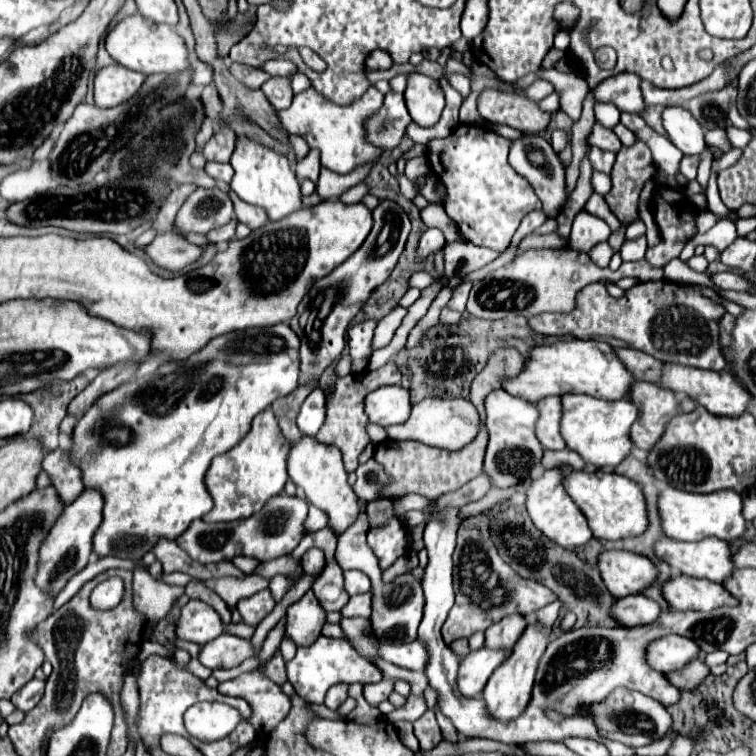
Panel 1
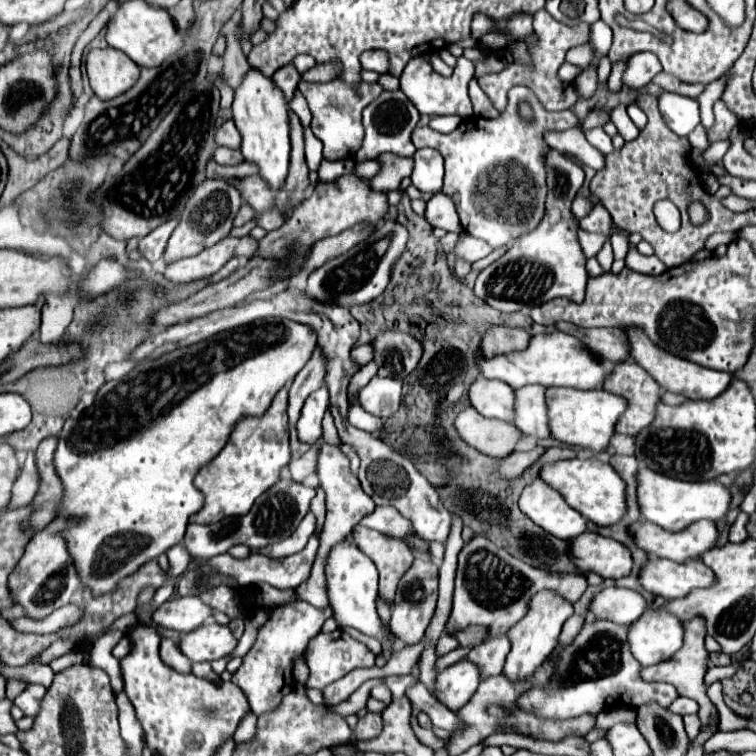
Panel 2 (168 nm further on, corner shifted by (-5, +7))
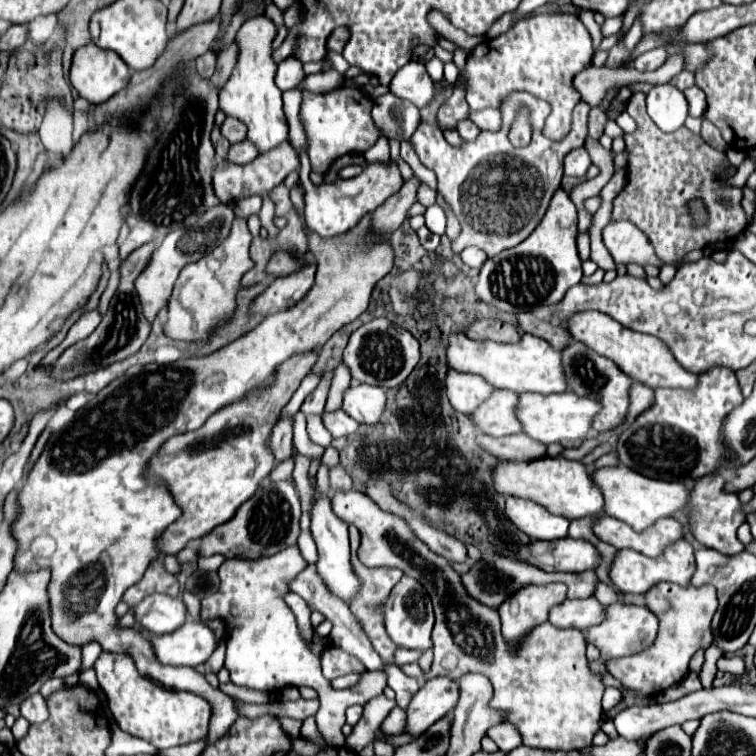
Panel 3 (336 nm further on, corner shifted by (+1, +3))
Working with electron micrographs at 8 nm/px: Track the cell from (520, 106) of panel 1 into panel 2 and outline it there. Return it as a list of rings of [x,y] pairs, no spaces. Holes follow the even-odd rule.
[[[546,9],[536,11],[534,13],[534,31],[538,41],[534,45],[528,45],[528,53],[534,55],[532,65],[522,65],[522,63],[512,63],[508,65],[504,71],[496,73],[496,75],[486,75],[482,79],[478,79],[482,91],[492,99],[492,103],[496,105],[498,111],[502,111],[506,107],[506,93],[514,87],[514,85],[526,85],[530,87],[538,99],[542,101],[542,105],[548,111],[564,111],[576,105],[578,101],[578,91],[574,87],[574,83],[566,85],[558,79],[558,69],[564,63],[564,57],[568,53],[570,47],[576,45],[586,45],[590,41],[590,25],[588,23],[578,23],[578,27],[568,27],[558,23]]]

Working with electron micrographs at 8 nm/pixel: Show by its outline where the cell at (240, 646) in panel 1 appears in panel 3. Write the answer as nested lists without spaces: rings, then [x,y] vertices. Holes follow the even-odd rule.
[[[188,621],[184,623],[184,627],[180,627],[180,631],[152,639],[152,647],[160,663],[196,667],[200,663],[206,663],[214,653],[216,635],[208,625]]]

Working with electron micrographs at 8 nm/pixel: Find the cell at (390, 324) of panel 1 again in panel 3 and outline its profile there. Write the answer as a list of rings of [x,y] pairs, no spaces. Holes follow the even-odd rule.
[[[340,363],[340,365],[332,371],[332,385],[330,385],[328,401],[326,401],[326,411],[336,411],[336,407],[342,405],[344,391],[350,387],[350,383],[352,383],[350,369],[348,369],[344,363]]]

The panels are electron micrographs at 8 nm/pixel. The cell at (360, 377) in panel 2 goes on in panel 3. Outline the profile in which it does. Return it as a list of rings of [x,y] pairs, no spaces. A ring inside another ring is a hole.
[[[338,409],[334,413],[324,413],[322,421],[324,421],[324,427],[332,433],[332,437],[342,437],[342,435],[348,435],[348,433],[356,433],[358,427],[360,427],[360,423],[354,421],[344,409]]]

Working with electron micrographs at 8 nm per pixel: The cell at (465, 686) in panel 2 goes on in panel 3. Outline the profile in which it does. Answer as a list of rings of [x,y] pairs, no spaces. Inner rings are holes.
[[[434,677],[428,679],[416,699],[412,699],[408,707],[408,727],[406,731],[412,735],[424,733],[430,725],[434,725],[444,715],[450,715],[458,703],[460,687],[450,677]]]

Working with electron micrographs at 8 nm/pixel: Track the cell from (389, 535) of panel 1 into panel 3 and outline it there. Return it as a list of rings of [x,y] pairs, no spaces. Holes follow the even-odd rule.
[[[350,527],[352,567],[356,567],[356,575],[360,575],[360,579],[362,579],[362,591],[360,591],[356,603],[352,603],[350,609],[352,609],[352,613],[360,619],[360,623],[364,625],[366,635],[370,637],[370,641],[372,641],[374,649],[378,651],[378,655],[382,655],[384,663],[392,663],[392,655],[394,655],[394,651],[396,651],[396,645],[392,643],[392,639],[388,639],[388,635],[386,635],[386,631],[384,631],[384,613],[382,613],[382,609],[384,609],[384,603],[386,603],[392,587],[400,581],[400,577],[402,577],[404,573],[402,573],[400,569],[394,569],[394,567],[374,567],[374,569],[370,569],[370,567],[362,565],[360,559],[358,559],[358,545],[360,545],[360,533],[356,531],[356,527]]]

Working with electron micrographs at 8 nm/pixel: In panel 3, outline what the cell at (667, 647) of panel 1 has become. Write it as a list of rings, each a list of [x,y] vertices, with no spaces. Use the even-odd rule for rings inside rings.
[[[624,603],[608,605],[608,621],[588,629],[588,641],[594,643],[604,657],[612,659],[636,655],[648,649],[656,641],[656,635],[658,635],[658,617],[644,605],[624,605]]]

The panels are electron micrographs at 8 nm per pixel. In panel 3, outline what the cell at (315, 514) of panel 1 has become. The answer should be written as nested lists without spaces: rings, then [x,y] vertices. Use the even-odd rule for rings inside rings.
[[[290,545],[286,549],[282,549],[276,555],[270,557],[260,557],[260,559],[226,559],[222,563],[222,567],[218,569],[220,575],[220,587],[216,593],[212,593],[210,597],[206,597],[202,601],[202,619],[222,619],[226,623],[228,629],[228,637],[226,637],[226,661],[224,667],[230,671],[230,681],[238,687],[246,687],[246,689],[254,689],[254,691],[268,691],[268,693],[276,693],[288,685],[300,687],[300,685],[308,685],[312,689],[316,689],[318,697],[320,697],[320,709],[316,713],[316,725],[318,731],[322,733],[322,737],[326,739],[326,743],[330,747],[344,747],[346,745],[346,737],[342,733],[342,727],[346,718],[344,714],[350,705],[366,705],[370,699],[382,695],[382,689],[386,687],[386,679],[380,671],[366,671],[362,673],[362,679],[358,685],[350,687],[350,689],[342,689],[336,691],[330,681],[322,675],[320,669],[320,659],[318,655],[312,653],[312,645],[302,637],[300,627],[296,623],[294,613],[290,611],[290,607],[282,601],[282,595],[288,593],[288,579],[292,575],[298,575],[302,569],[306,567],[306,561],[300,553],[300,549],[296,545]]]

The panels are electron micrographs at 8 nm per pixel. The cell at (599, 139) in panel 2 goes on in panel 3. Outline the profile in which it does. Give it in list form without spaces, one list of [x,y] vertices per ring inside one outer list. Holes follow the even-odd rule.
[[[594,107],[588,115],[588,137],[592,139],[600,139],[602,131],[604,131],[604,123],[606,123],[606,113],[600,111],[598,107]]]

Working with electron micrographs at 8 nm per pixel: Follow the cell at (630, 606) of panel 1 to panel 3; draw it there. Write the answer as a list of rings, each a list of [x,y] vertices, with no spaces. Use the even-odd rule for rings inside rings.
[[[596,597],[586,599],[566,599],[560,603],[560,607],[554,607],[550,611],[550,621],[556,627],[576,627],[576,629],[588,629],[606,619],[606,607]]]

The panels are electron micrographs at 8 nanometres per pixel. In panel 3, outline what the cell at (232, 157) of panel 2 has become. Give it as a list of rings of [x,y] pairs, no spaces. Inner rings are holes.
[[[240,141],[228,149],[226,161],[244,165],[244,163],[250,163],[254,157],[256,157],[256,147],[252,147],[252,143],[248,143],[248,141]]]

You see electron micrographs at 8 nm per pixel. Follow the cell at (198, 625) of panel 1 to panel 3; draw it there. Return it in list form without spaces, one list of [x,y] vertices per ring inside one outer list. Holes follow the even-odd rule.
[[[150,595],[144,603],[134,607],[138,625],[148,627],[154,635],[164,635],[180,629],[186,623],[186,605],[180,597],[168,595]]]

